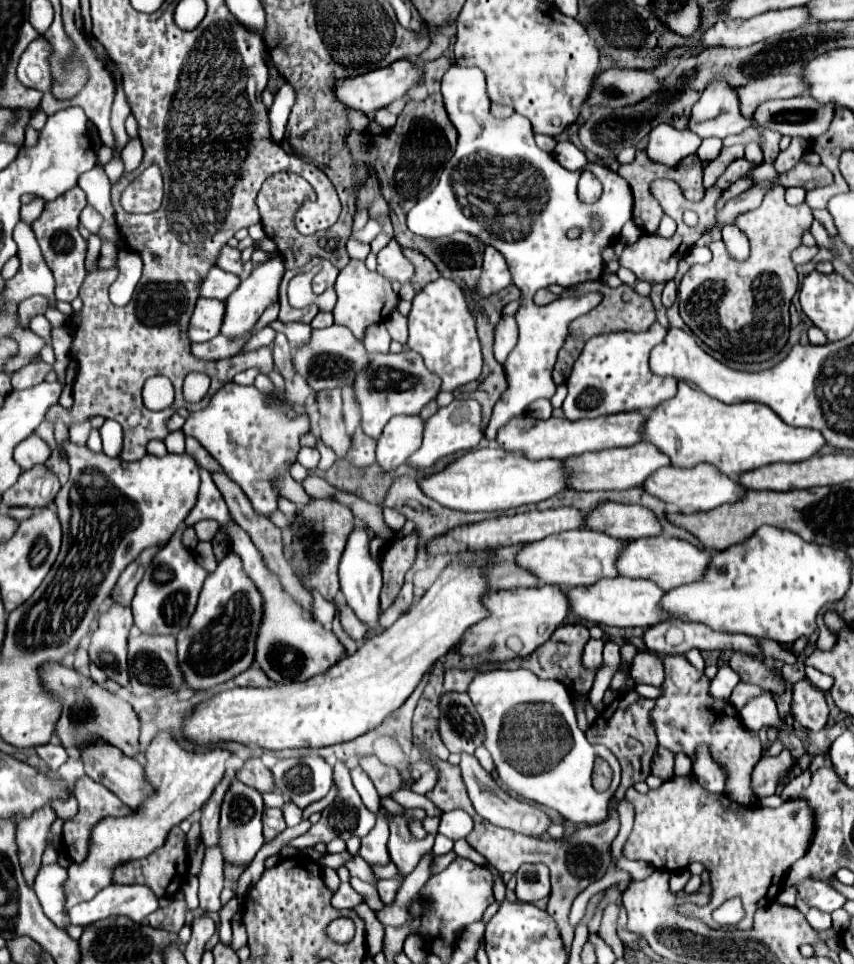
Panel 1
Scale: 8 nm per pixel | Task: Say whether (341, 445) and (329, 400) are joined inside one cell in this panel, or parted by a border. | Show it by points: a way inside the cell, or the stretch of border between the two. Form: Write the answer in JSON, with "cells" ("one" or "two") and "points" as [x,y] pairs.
{"cells":"one","points":[[332,423]]}

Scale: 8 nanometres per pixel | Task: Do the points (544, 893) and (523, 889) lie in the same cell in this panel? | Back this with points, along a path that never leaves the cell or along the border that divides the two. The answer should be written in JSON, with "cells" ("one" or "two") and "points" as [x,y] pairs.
{"cells":"one","points":[[533,893]]}

